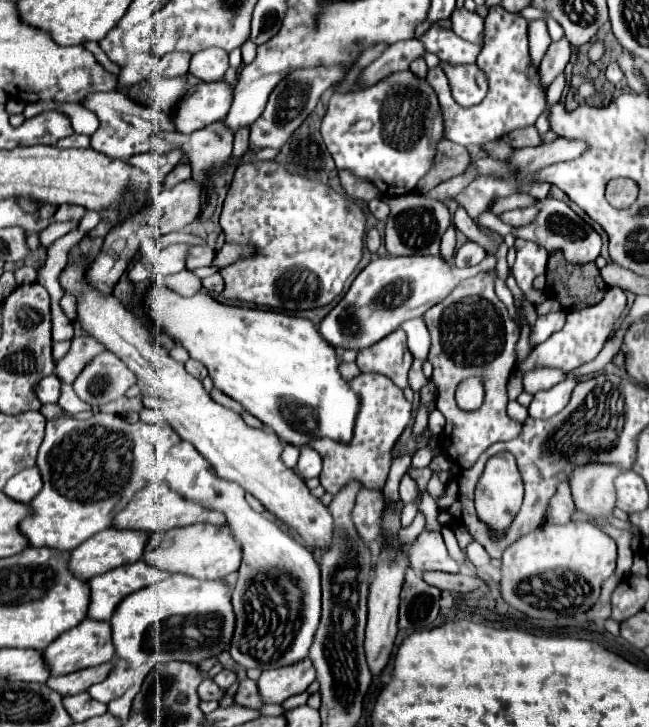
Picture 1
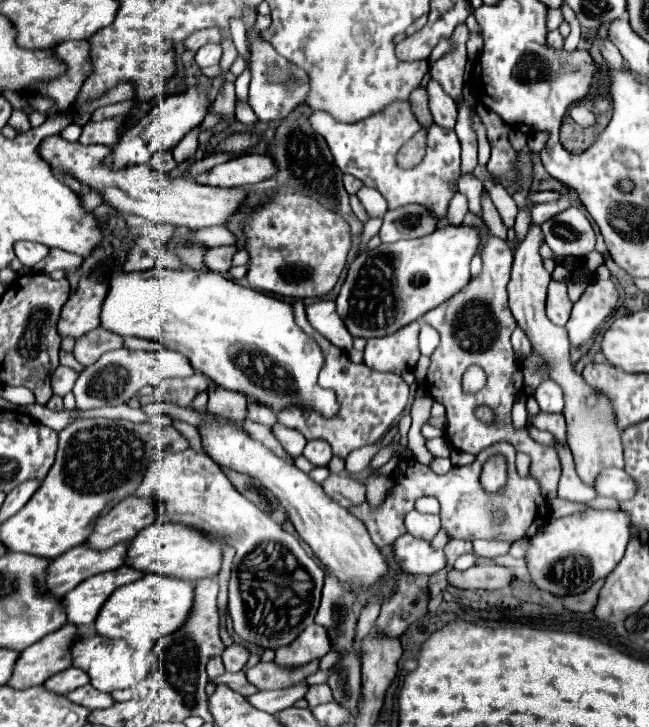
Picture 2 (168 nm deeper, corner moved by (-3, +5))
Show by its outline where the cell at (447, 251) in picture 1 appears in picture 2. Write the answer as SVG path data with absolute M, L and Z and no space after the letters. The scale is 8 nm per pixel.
M457 192L457 194L453 196L453 200L451 200L451 204L449 204L447 222L451 222L451 224L461 224L461 222L463 222L463 216L467 214L467 210L469 210L467 198L465 198L461 192Z

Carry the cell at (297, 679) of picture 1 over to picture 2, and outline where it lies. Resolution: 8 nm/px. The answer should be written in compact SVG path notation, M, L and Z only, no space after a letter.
M311 624L297 636L297 640L293 640L291 646L277 648L275 660L285 668L297 668L301 664L307 664L309 660L323 658L329 652L329 644L331 642L325 628Z

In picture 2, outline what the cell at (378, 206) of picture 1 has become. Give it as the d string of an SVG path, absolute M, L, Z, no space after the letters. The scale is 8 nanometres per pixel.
M373 218L369 222L365 222L365 228L363 228L363 234L361 234L361 242L359 242L359 250L363 250L367 246L367 242L379 232L381 228L381 218Z

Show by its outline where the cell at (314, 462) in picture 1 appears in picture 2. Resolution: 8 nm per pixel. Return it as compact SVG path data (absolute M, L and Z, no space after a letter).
M309 440L305 450L303 450L303 454L315 466L327 466L329 460L333 458L333 450L327 444L327 440Z

